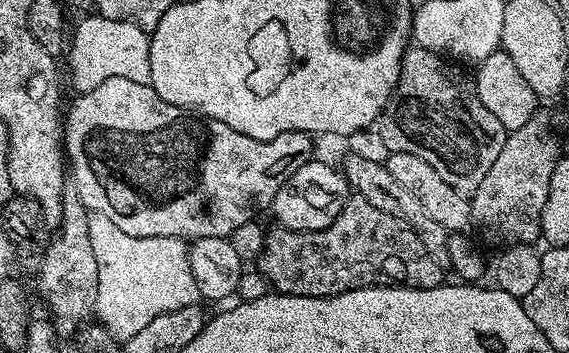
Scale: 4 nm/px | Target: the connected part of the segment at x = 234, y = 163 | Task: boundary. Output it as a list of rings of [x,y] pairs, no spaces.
[[[112,77],[91,91],[83,91],[77,96],[75,101],[64,115],[64,155],[68,160],[68,175],[72,180],[73,192],[80,202],[85,205],[86,210],[96,214],[103,214],[109,220],[122,229],[124,233],[131,234],[138,238],[176,238],[183,241],[193,241],[204,237],[220,237],[225,239],[233,236],[233,231],[238,231],[261,207],[269,208],[274,201],[274,194],[300,169],[300,165],[310,162],[312,152],[310,152],[311,136],[304,131],[289,131],[280,133],[280,137],[272,137],[268,141],[260,141],[232,129],[224,121],[209,119],[207,115],[199,115],[187,108],[177,107],[164,97],[156,94],[149,83],[140,81],[128,81],[128,77]]]

